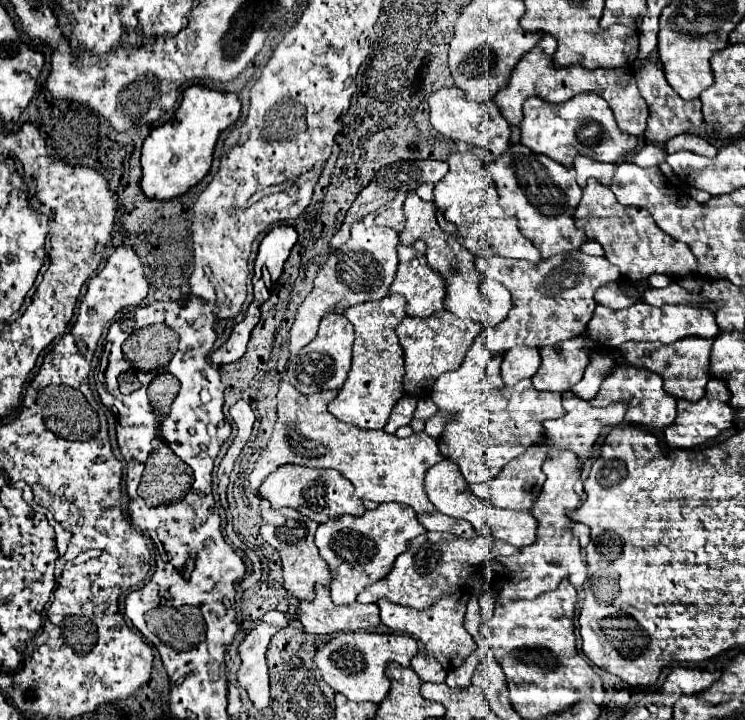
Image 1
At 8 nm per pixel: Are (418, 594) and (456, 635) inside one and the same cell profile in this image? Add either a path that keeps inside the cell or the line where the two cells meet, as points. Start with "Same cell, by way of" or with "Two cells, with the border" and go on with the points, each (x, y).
Two cells, with the border (379, 600), (384, 598), (392, 603), (423, 611), (432, 607), (438, 599), (446, 597), (446, 595), (452, 595), (452, 593), (457, 593), (466, 587)

